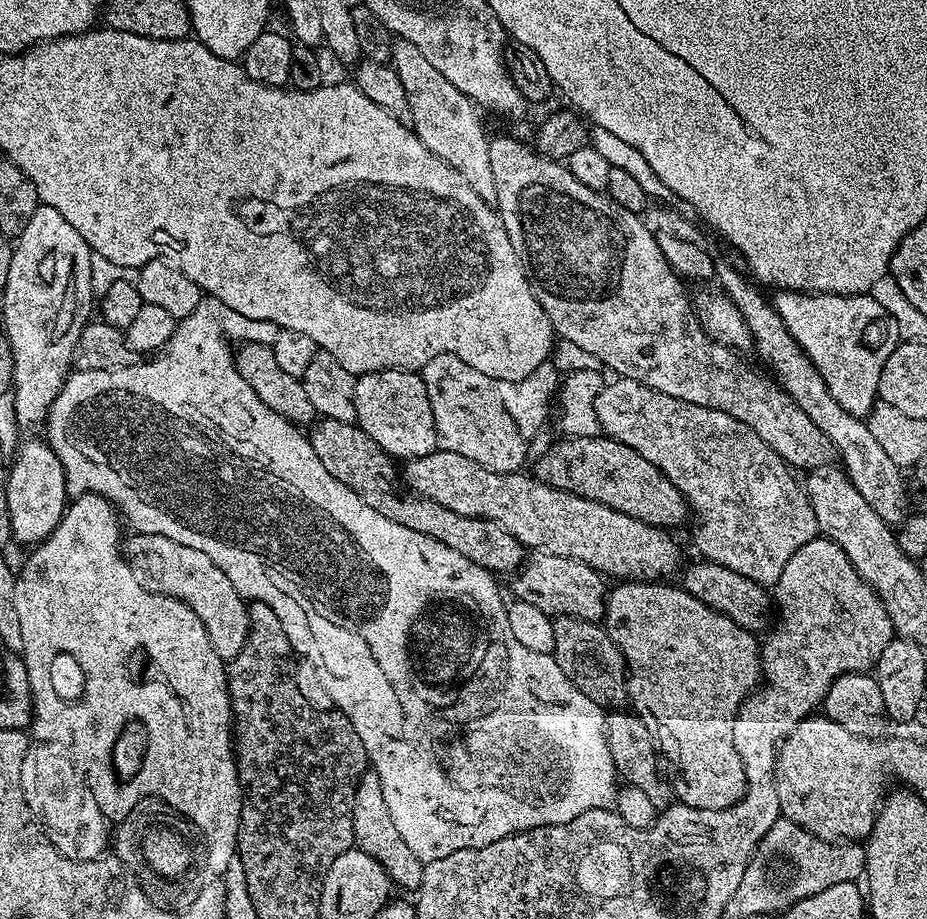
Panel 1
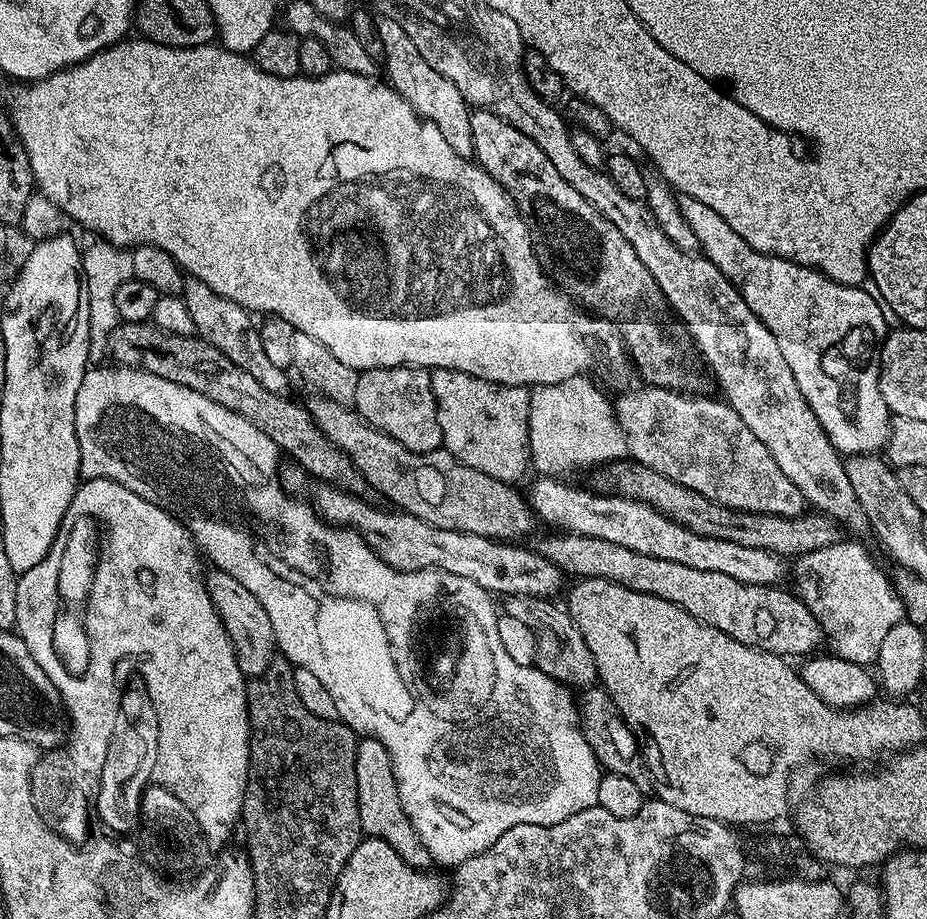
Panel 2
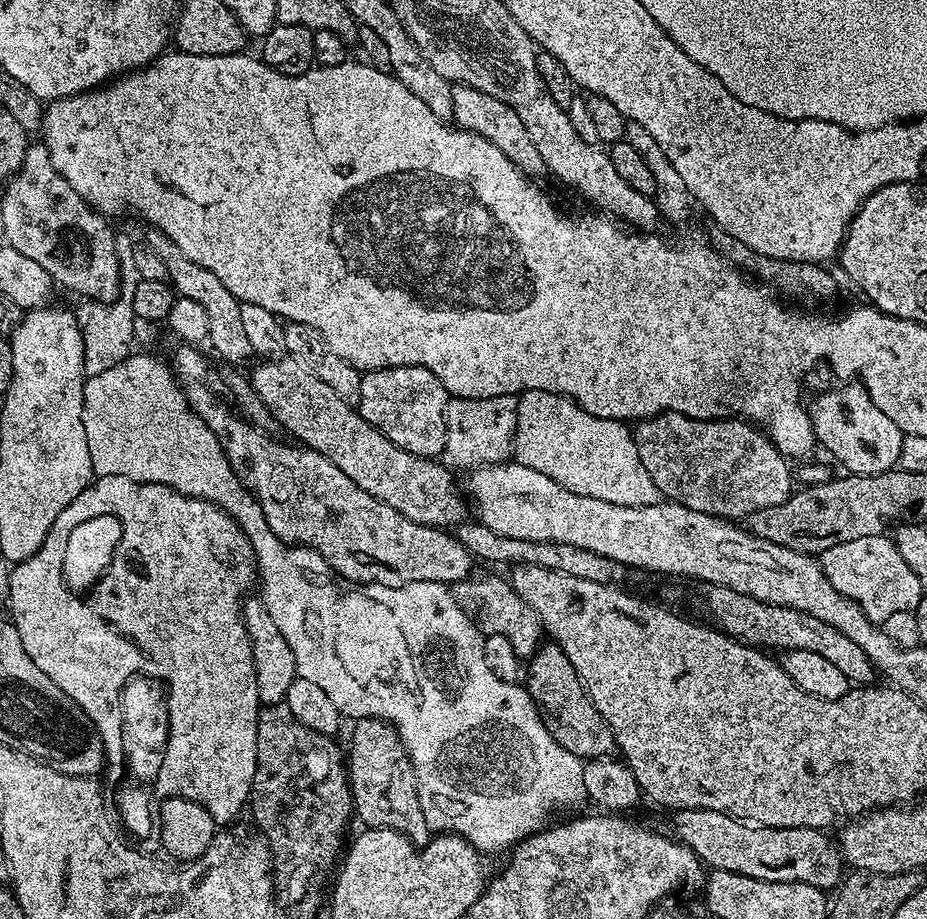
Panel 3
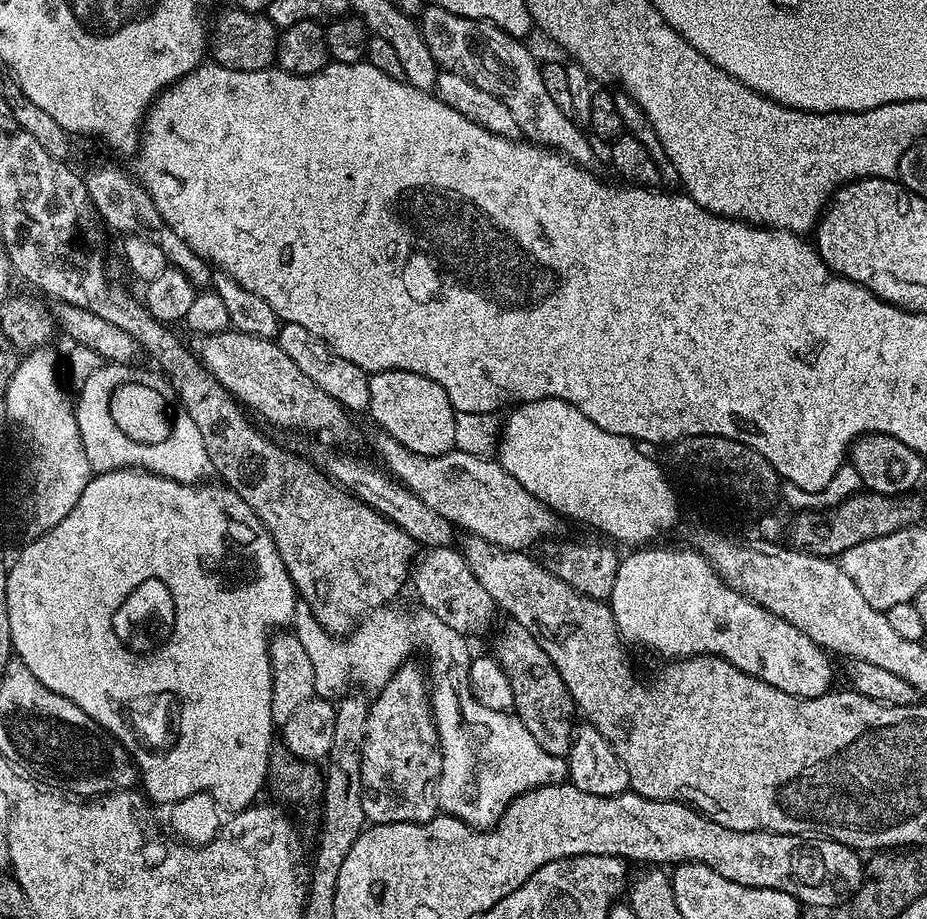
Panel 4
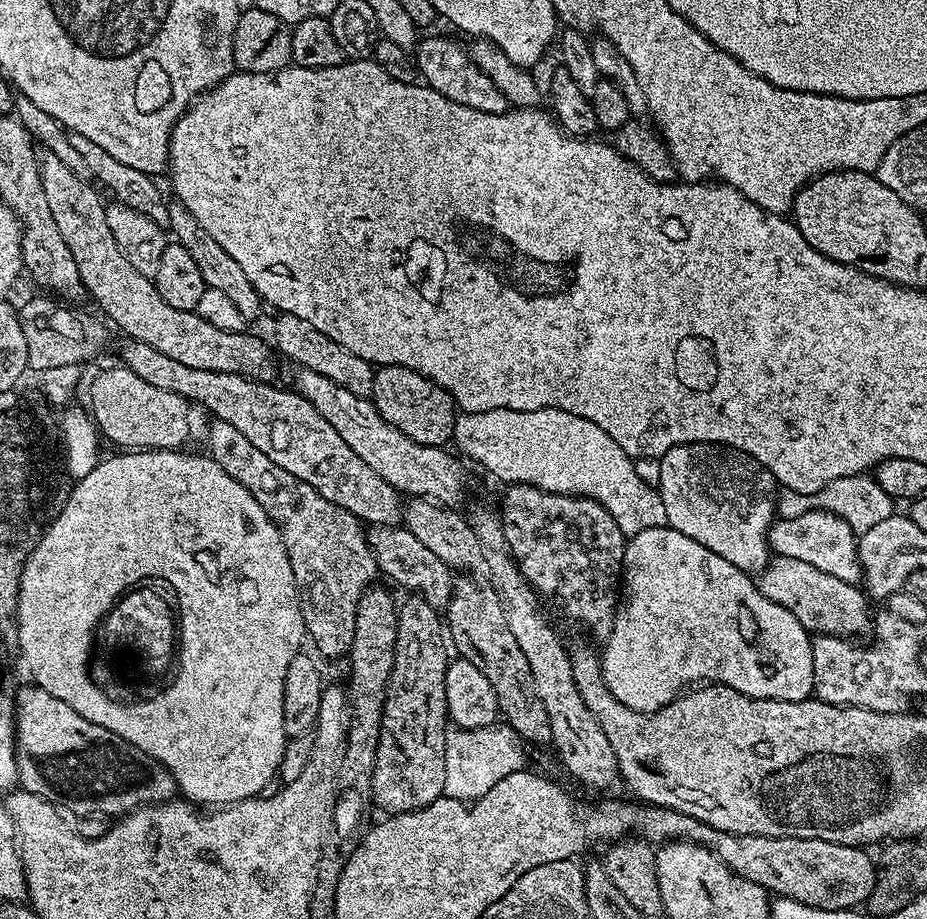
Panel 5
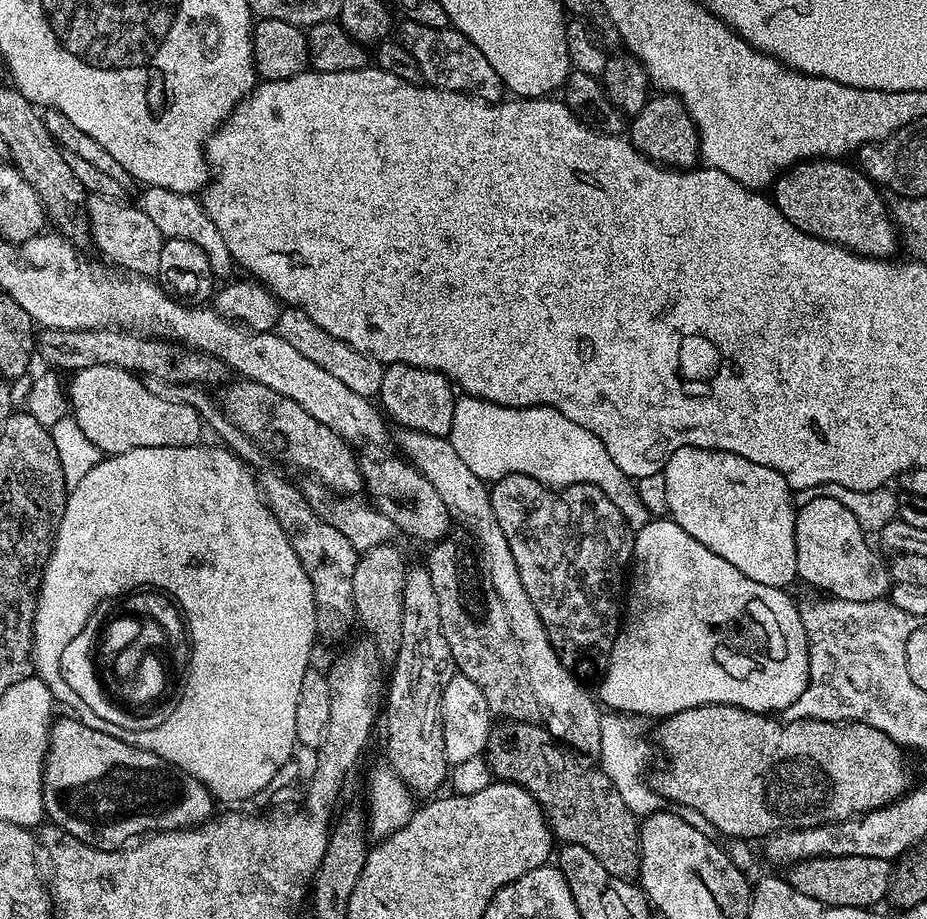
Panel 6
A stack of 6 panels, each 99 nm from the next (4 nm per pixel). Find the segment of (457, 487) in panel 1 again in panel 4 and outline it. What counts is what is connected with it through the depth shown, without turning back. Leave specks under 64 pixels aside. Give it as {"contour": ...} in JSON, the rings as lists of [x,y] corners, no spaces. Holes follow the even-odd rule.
{"contour":[[[235,330],[197,335],[193,340],[190,347],[203,362],[204,369],[245,409],[256,411],[272,424],[301,428],[336,444],[344,444],[351,438],[353,417],[322,386],[306,378],[276,340],[254,338],[254,334]]]}

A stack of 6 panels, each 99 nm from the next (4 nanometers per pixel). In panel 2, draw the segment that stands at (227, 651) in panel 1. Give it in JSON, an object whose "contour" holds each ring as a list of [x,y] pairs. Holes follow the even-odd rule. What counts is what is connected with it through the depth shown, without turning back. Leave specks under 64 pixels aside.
{"contour":[[[212,570],[209,576],[203,577],[204,586],[214,606],[220,621],[224,623],[226,634],[231,638],[232,644],[236,647],[236,661],[240,664],[242,674],[246,678],[255,678],[272,665],[274,657],[277,655],[276,635],[270,626],[270,618],[266,610],[262,610],[262,602],[238,582],[238,578],[230,578],[230,574],[219,570]]]}

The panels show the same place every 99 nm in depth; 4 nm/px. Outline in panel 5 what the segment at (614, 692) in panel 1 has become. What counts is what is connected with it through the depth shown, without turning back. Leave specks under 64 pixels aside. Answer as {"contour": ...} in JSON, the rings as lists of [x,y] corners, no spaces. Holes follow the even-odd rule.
{"contour":[[[375,526],[367,529],[368,545],[372,547],[372,556],[376,559],[376,565],[381,573],[384,572],[396,584],[409,588],[409,593],[422,596],[430,606],[437,610],[447,609],[449,600],[452,599],[454,587],[454,572],[449,568],[438,554],[433,554],[427,546],[422,546],[414,534],[406,526],[398,528],[377,528]]]}

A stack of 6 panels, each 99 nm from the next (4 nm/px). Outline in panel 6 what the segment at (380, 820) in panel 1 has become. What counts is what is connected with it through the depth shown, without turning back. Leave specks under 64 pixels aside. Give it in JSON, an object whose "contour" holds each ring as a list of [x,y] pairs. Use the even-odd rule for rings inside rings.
{"contour":[[[427,567],[408,568],[402,590],[402,646],[391,665],[392,681],[386,684],[386,708],[388,704],[388,756],[386,763],[405,786],[417,797],[428,798],[439,793],[450,776],[450,765],[446,758],[444,737],[444,691],[446,682],[456,672],[450,646],[446,646],[446,634],[442,634],[442,622],[438,618],[438,594],[434,594],[434,582],[430,582]]]}

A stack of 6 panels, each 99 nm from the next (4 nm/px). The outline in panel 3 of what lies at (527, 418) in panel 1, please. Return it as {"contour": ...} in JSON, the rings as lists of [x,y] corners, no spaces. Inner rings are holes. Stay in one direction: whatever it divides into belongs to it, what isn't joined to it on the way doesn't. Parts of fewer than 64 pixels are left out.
{"contour":[[[457,396],[449,399],[444,413],[447,424],[445,455],[455,467],[462,466],[465,470],[483,468],[486,465],[505,463],[511,457],[516,436],[517,397],[462,398]]]}

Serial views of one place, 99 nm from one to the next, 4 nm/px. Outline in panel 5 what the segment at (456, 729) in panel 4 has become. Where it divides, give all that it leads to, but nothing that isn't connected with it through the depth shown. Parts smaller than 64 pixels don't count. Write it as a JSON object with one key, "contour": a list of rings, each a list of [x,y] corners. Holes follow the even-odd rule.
{"contour":[[[507,726],[456,728],[448,741],[448,781],[444,795],[465,802],[481,800],[507,775],[525,767],[524,748],[526,749],[525,741]]]}

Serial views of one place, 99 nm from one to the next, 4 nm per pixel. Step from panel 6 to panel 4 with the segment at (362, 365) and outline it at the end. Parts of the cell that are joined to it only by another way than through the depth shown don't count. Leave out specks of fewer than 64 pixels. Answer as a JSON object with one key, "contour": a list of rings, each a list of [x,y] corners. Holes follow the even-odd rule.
{"contour":[[[281,323],[278,343],[282,350],[286,350],[290,362],[294,362],[294,366],[298,366],[306,378],[322,386],[322,390],[326,390],[326,394],[330,394],[330,398],[337,400],[345,410],[352,414],[367,413],[370,406],[370,382],[369,373],[364,372],[362,366],[354,366],[354,362],[342,358],[342,354],[338,354],[325,340],[310,334],[306,326]]]}

